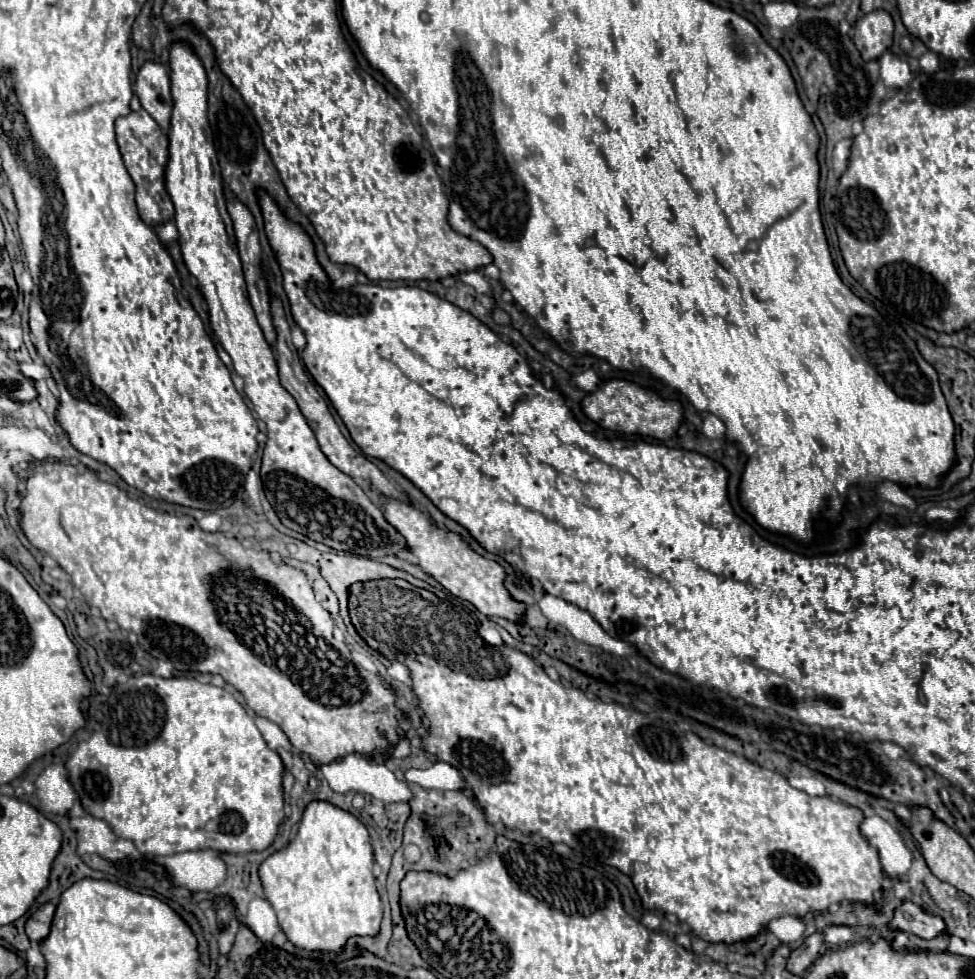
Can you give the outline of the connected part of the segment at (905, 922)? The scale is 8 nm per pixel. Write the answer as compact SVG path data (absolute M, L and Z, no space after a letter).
M905 901L897 911L891 921L893 927L903 929L907 933L919 935L921 939L935 939L943 933L947 933L947 925L939 915L931 915L925 909L921 909L915 903Z

